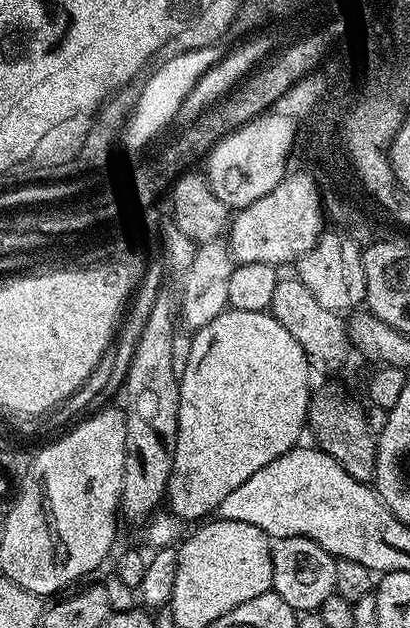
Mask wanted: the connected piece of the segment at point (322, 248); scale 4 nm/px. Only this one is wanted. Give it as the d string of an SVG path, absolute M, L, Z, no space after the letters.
M341 231L323 232L312 251L305 253L296 262L297 280L308 287L312 299L320 303L320 307L328 307L336 314L345 314L345 309L354 311L365 302L366 276L364 275L364 263L362 262L363 246L356 241L348 239L348 235Z

